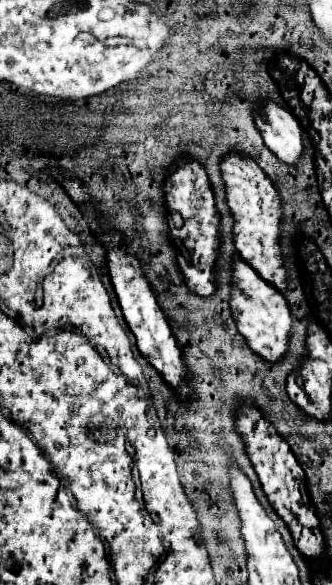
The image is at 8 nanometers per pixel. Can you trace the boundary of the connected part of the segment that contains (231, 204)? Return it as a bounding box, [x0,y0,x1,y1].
[220,154,286,290]

